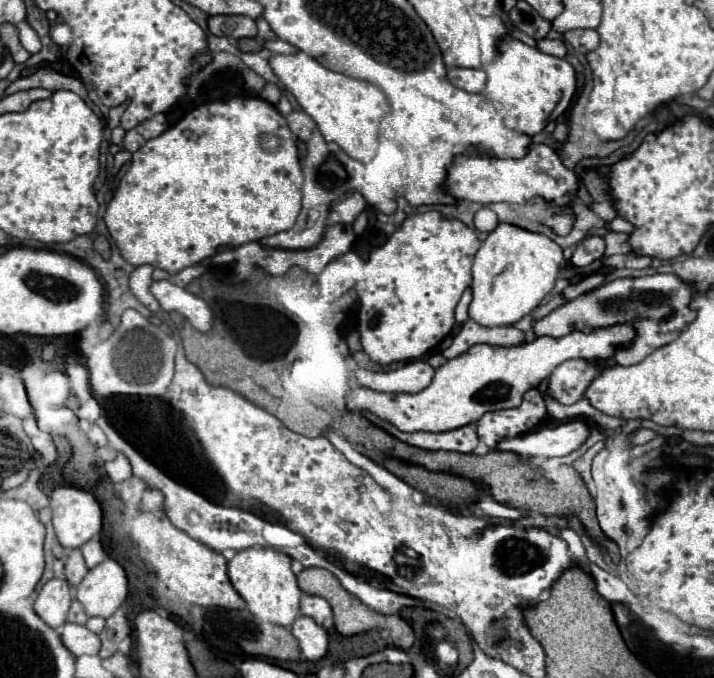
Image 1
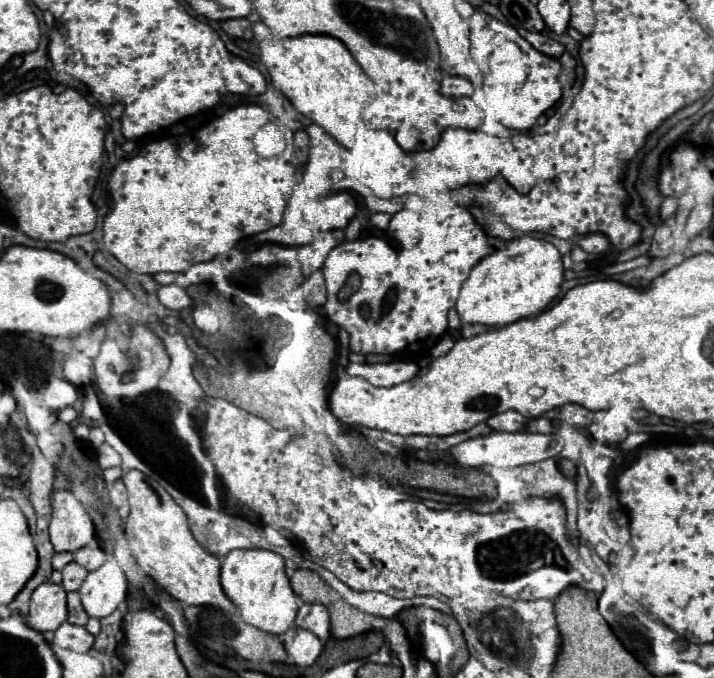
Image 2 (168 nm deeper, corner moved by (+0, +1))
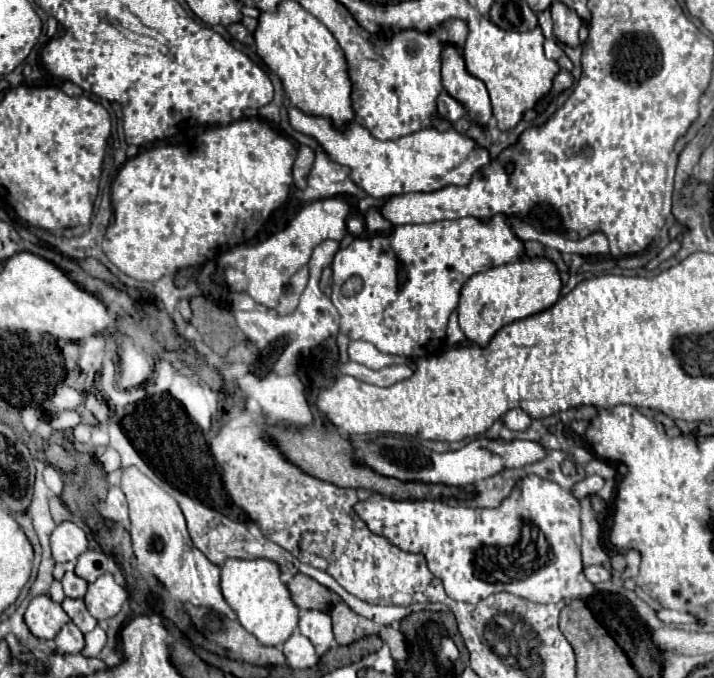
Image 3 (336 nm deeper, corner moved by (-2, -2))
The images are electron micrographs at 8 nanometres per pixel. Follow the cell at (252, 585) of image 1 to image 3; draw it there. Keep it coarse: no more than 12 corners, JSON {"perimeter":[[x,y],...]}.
{"perimeter":[[228,559],[220,591],[260,645],[282,647],[298,627],[280,569]]}

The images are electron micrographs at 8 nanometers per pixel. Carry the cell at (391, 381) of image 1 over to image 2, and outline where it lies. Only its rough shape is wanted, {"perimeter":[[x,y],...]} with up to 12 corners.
{"perimeter":[[354,362],[354,376],[374,386],[402,384],[416,376],[414,362]]}

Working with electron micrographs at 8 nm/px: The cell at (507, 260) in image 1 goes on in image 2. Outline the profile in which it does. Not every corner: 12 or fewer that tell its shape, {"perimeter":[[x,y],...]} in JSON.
{"perimeter":[[520,236],[480,260],[456,308],[508,326],[560,294],[562,254]]}

